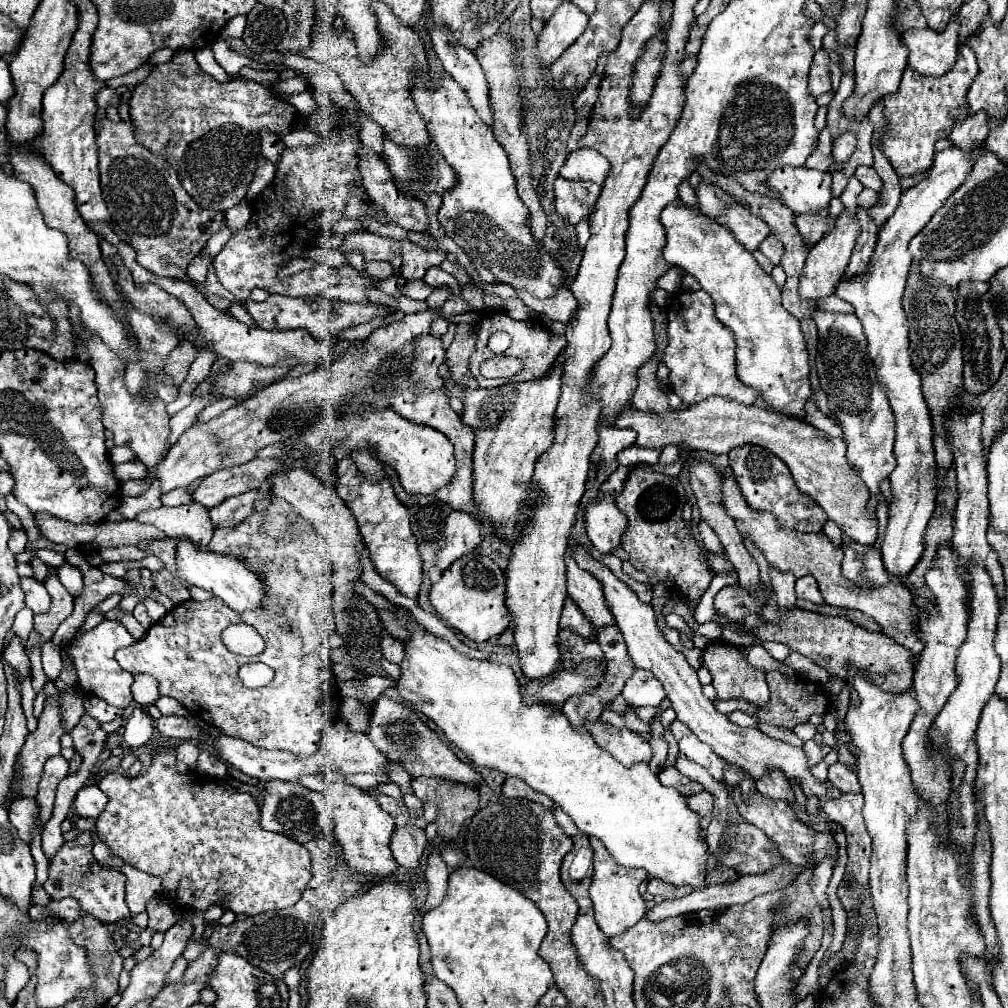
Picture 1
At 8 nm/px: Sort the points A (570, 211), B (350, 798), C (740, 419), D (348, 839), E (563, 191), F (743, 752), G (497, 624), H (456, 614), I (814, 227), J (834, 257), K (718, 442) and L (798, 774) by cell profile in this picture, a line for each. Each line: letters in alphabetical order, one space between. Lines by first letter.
A E
B D
C K
F L
G H
I
J

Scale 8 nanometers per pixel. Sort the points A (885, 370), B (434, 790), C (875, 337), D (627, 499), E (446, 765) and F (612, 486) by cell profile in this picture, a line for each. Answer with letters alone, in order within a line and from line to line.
A C
B
D
E
F

